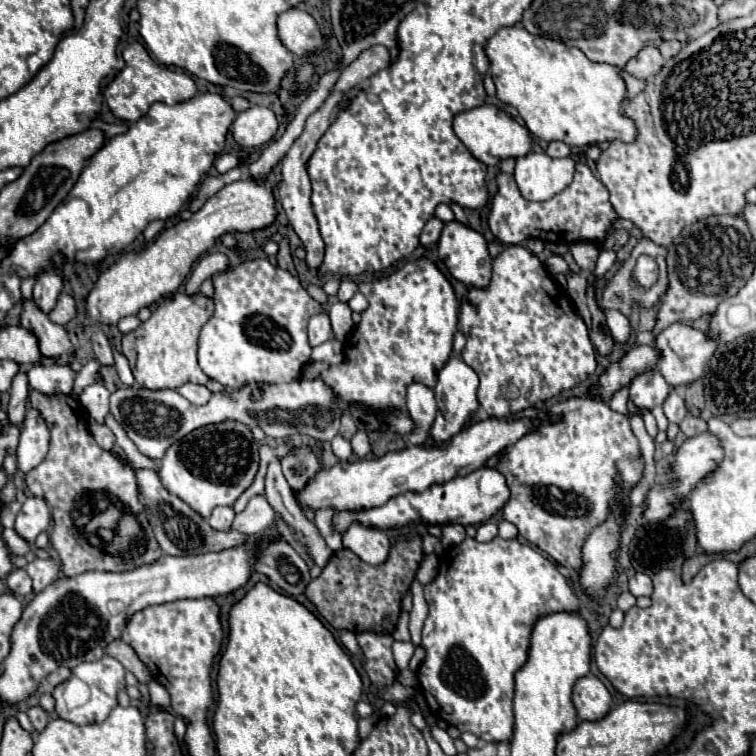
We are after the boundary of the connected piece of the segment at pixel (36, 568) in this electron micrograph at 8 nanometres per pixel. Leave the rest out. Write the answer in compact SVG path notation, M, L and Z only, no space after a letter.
M36 558L26 566L26 572L32 578L34 592L40 592L42 588L46 588L48 584L52 584L58 578L60 568L54 558Z

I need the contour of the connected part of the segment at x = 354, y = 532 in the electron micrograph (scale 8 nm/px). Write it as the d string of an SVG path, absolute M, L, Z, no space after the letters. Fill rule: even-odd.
M352 522L348 526L348 530L342 534L342 544L368 564L382 564L390 548L390 540L382 530L360 522Z

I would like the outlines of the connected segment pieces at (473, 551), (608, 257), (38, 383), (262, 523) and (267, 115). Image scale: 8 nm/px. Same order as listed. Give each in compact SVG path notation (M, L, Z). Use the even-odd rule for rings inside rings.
M496 536L490 542L476 542L474 538L466 538L442 554L438 576L424 586L424 596L428 602L428 618L422 628L426 658L418 670L418 680L430 712L460 732L476 734L484 742L510 740L514 726L514 672L526 662L534 622L542 614L580 608L566 578L546 556L518 540Z
M603 250L600 252L600 255L596 262L596 268L594 271L595 287L598 285L598 281L607 273L607 271L613 265L613 260L615 262L616 259L617 259L616 252L614 252L613 250Z
M36 364L28 370L30 388L42 394L70 394L74 372L66 372L66 366L42 366Z
M254 496L244 508L244 512L236 514L232 528L248 536L258 536L266 528L270 528L272 522L274 522L274 510L268 504L268 500L264 496Z
M252 106L240 112L232 124L232 136L244 150L262 148L274 138L276 130L278 120L266 106Z

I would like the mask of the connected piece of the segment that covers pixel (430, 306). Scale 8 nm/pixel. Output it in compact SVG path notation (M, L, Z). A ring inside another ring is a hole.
M418 258L406 262L394 274L378 278L374 282L360 282L360 292L368 300L368 308L362 312L362 320L346 340L346 362L330 366L322 376L334 392L338 392L346 402L358 402L368 408L406 408L406 388L412 382L422 382L430 388L436 384L438 370L452 354L452 338L458 322L458 300L454 288L438 266L430 258Z

